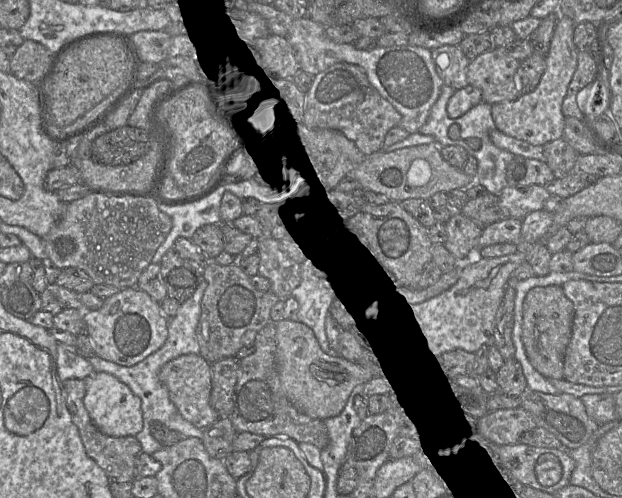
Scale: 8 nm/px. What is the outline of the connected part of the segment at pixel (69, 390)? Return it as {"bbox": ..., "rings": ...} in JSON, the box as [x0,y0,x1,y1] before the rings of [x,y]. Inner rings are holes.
{"bbox":[63,379,142,482],"rings":[[[82,379],[63,382],[66,391],[66,406],[73,423],[77,426],[86,454],[104,470],[112,481],[132,482],[135,479],[136,458],[142,452],[135,436],[111,437],[100,432],[93,424],[85,406],[86,383]]]}

